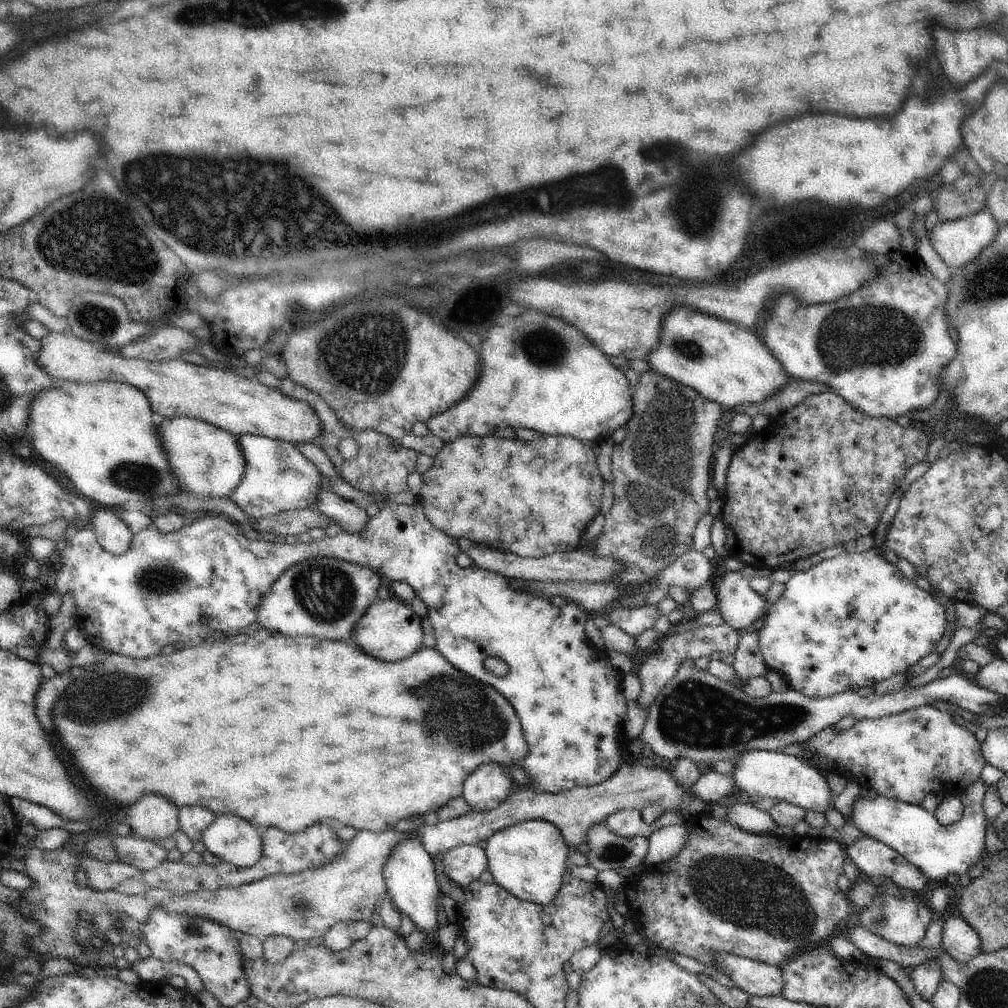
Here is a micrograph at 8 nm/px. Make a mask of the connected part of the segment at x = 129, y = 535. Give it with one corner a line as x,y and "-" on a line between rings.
97,507
87,525
95,530
98,544
110,554
122,556
133,542
133,532
113,508

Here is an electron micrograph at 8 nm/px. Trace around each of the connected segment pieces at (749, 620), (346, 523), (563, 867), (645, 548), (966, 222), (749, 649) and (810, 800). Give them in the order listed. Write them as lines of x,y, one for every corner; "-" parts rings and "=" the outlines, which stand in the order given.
749,569
730,572
717,584
718,602
716,610
726,624
741,630
754,624
766,613
766,597
750,587
752,571
=
320,486
318,492
318,502
314,502
310,508
318,510
320,514
326,514
332,518
334,524
338,524
343,531
350,534
360,534
364,532
369,517
366,511
359,508
352,501
347,501
340,495
324,486
=
532,819
503,828
500,832
496,832
490,840
487,840
485,849
488,864
487,870
492,873
494,883
502,886
506,892
514,894
516,898
531,903
548,905
558,894
563,876
568,872
569,850
565,837
555,824
545,820
=
646,371
641,373
639,382
634,388
635,389
632,390
632,408
634,408
634,412
632,412
630,422
626,424
628,434
626,434
626,438
622,443
614,446
611,457
611,470
612,475
614,476
612,482
614,500
612,502
612,507
606,515
603,531
600,535
594,538
589,550
590,552
594,552
596,556
602,556
602,558
614,558
614,560
620,560
620,562
622,562
622,572
616,574
616,576
612,576
612,578
608,578
606,582
618,584
620,590
628,590
628,588
634,588
634,586
640,586
640,588
644,588
644,590
638,592
638,594
634,594
634,592
628,590
628,596
622,596
620,600
614,600
614,603
608,607
608,610
614,610
615,608
640,608
650,602
652,594
658,588
658,586
654,584
652,578
656,578
656,574
660,574
664,568
668,568
674,560
678,560
684,552
688,552
688,550
691,549
693,534
696,530
697,524
702,520
702,516
708,513
711,503
706,495
706,490
708,490
708,486
710,486
712,482
712,472
710,471
710,464
712,464
714,454
712,444
714,443
714,434
716,433
716,430
718,430
718,422
720,422
724,411
724,408
721,407
720,404
702,398
694,388
684,386
684,384
680,384
680,382
674,382
674,380
670,380
670,378
662,376
662,374
656,374
656,372
=
980,210
976,214
968,215
958,220
946,220
946,222
937,222
931,233
926,237
930,240
933,250
940,256
940,259
949,268
962,268
968,262
972,262
974,258
980,256
982,248
990,246
996,236
998,236
998,228
1000,224
986,210
=
760,629
748,631
739,636
733,666
734,670
738,672
736,676
741,679
741,682
751,678
764,677
766,670
769,670
764,656
760,652
758,632
=
748,750
733,760
735,768
730,776
736,782
738,790
742,790
748,799
770,798
786,801
806,810
822,812
822,814
835,807
836,796
831,791
826,776
820,774
803,758
783,754
782,751

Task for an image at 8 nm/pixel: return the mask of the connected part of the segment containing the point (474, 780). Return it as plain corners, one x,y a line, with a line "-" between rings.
482,764
465,778
461,795
473,811
482,812
498,808
510,796
511,788
506,768

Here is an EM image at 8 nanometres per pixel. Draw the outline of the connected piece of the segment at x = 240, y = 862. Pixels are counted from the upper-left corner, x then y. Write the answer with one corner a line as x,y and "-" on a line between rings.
218,816
203,834
205,847
222,861
241,869
256,866
262,854
261,830
240,816

